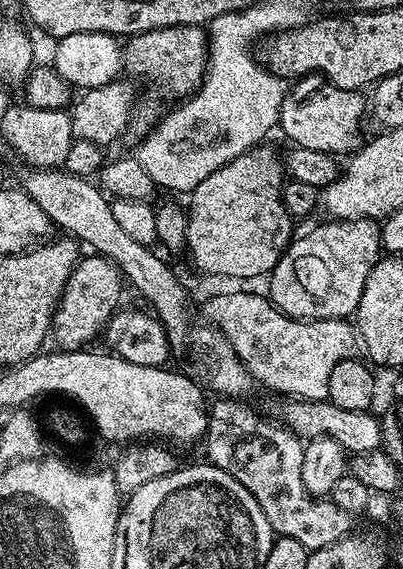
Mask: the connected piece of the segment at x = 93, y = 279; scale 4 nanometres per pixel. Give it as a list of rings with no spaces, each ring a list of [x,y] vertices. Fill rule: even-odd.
[[[87,255],[80,260],[75,266],[74,271],[69,275],[69,279],[65,283],[63,293],[59,297],[59,302],[55,308],[55,313],[51,317],[50,336],[55,337],[55,341],[60,350],[63,351],[79,351],[90,343],[94,337],[98,338],[103,330],[107,328],[107,321],[120,308],[119,300],[123,297],[123,289],[125,290],[125,278],[119,272],[119,266],[114,265],[108,257],[98,255]]]

